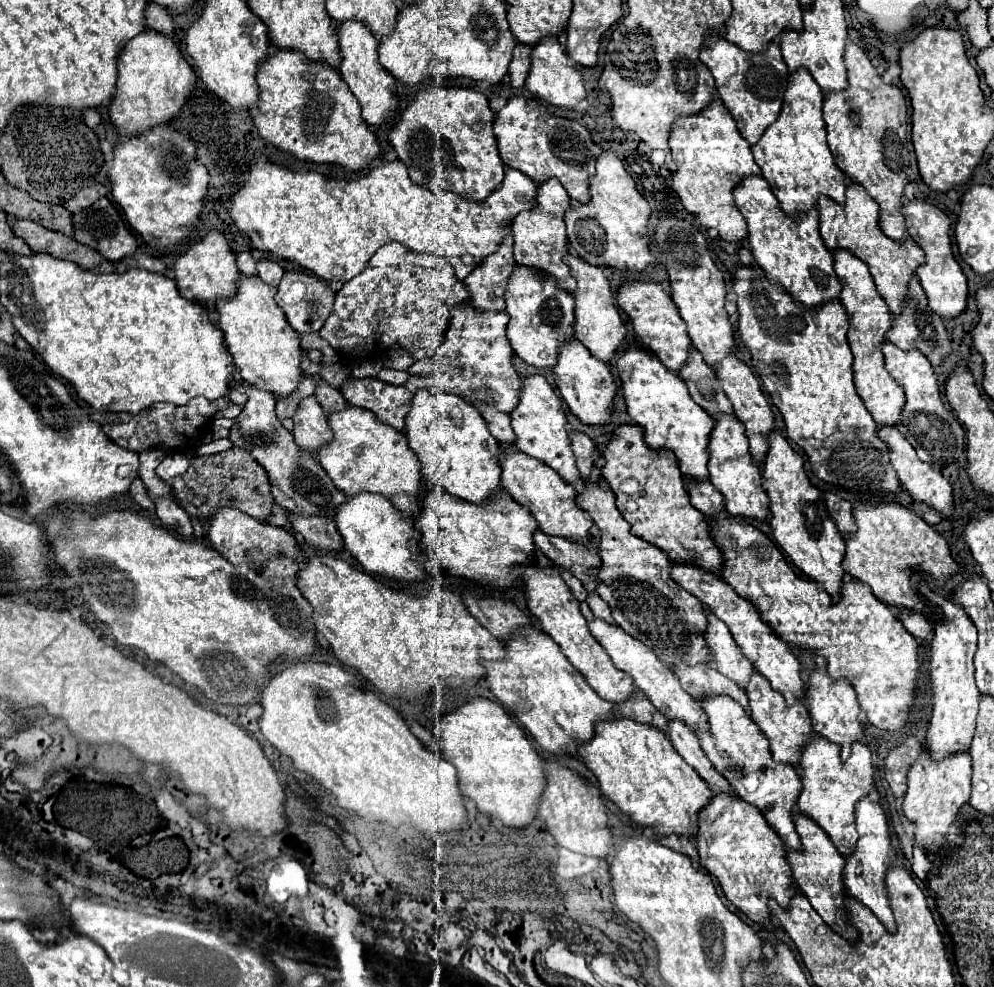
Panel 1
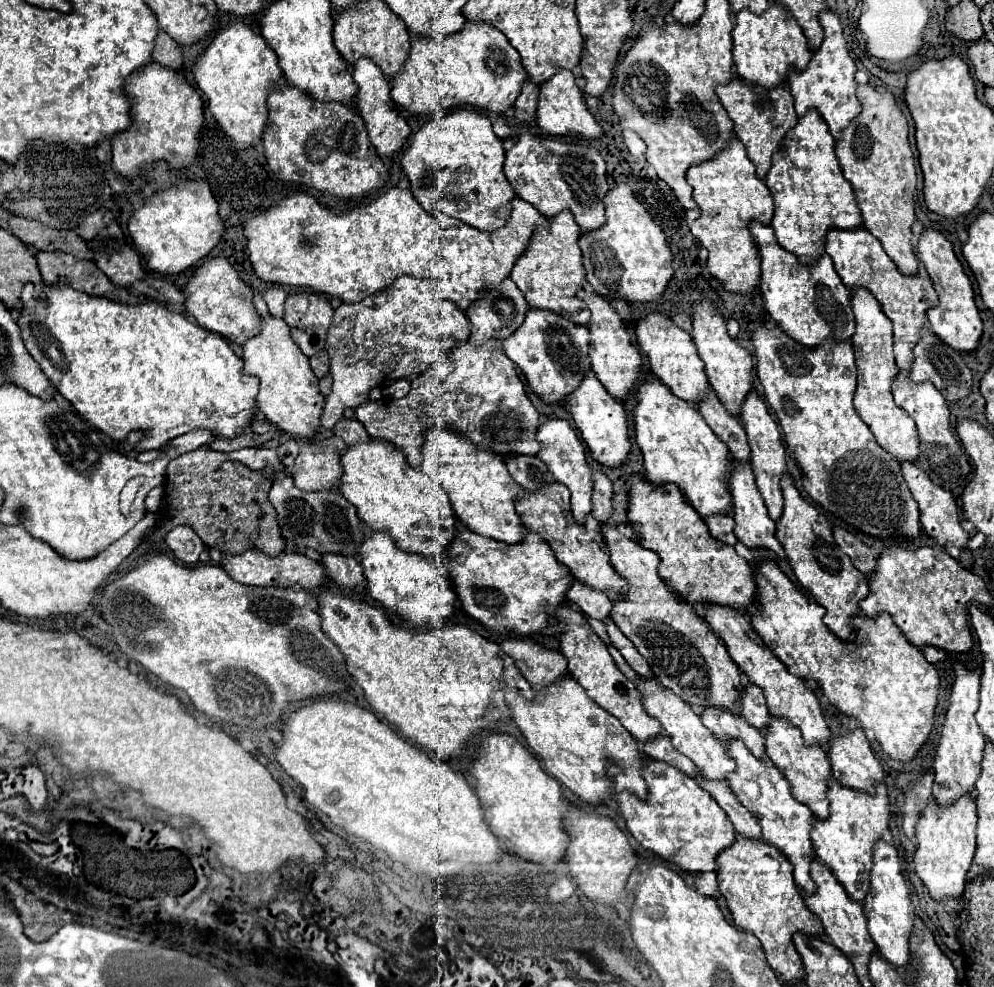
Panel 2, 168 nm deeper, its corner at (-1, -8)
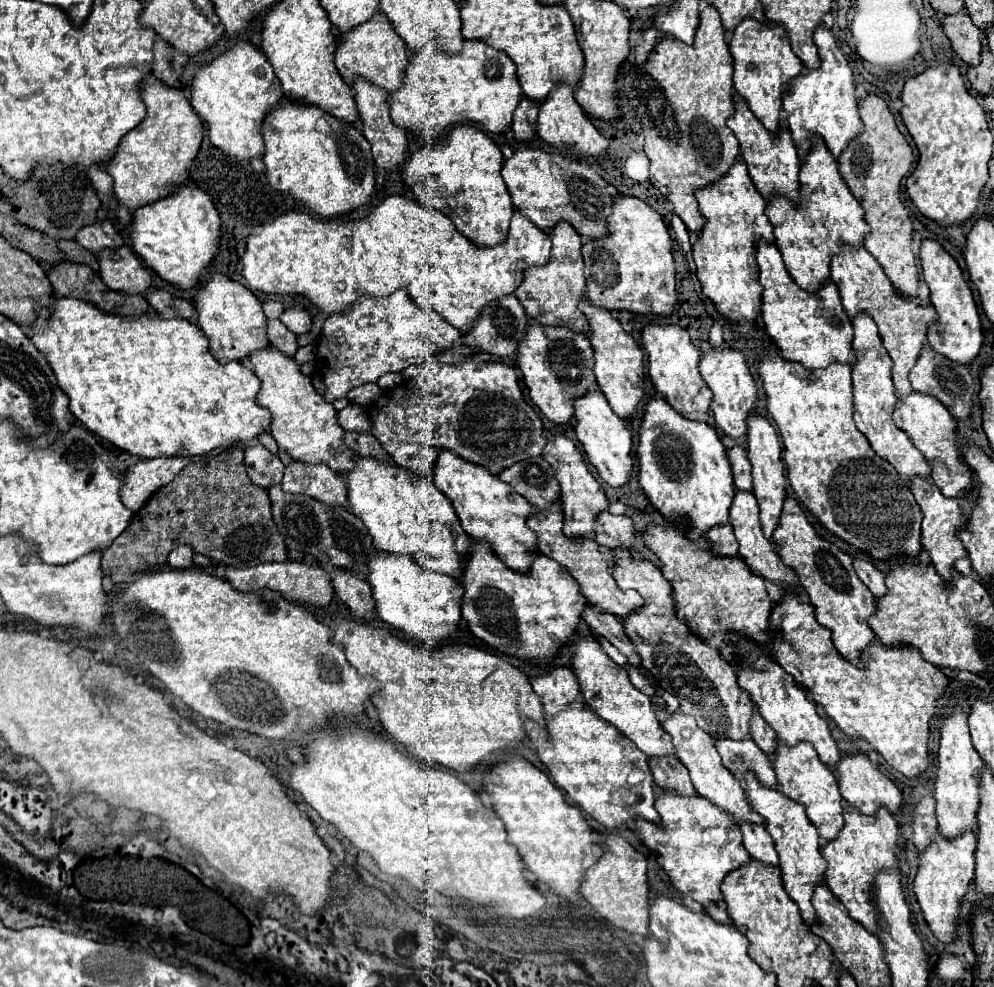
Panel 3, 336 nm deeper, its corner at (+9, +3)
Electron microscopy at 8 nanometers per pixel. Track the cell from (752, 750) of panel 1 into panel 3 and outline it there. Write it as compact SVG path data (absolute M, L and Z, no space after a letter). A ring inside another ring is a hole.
M751 772L745 776L745 782L747 782L747 798L753 810L759 816L763 816L763 820L767 822L767 832L775 840L775 850L779 852L779 860L781 860L779 862L781 878L783 878L787 894L797 902L803 920L809 926L819 924L815 908L811 904L811 896L815 888L823 884L823 876L825 876L825 858L821 856L821 838L819 838L817 828L807 820L805 808L789 800L781 790L761 786Z

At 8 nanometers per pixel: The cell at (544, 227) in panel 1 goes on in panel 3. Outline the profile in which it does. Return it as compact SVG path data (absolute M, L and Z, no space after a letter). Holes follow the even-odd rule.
M559 222L551 230L551 258L545 266L533 266L525 270L523 284L517 288L515 296L523 304L529 318L537 320L543 326L563 326L571 332L589 334L587 318L579 312L577 304L585 294L585 274L583 274L583 256L581 256L581 236L573 230L571 224Z

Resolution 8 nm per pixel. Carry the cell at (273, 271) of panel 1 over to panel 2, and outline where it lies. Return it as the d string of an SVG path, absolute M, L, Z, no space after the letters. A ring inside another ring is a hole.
M271 285L265 291L265 301L267 301L267 307L269 307L271 315L283 317L283 301L285 301L285 297L287 297L287 293L279 285Z

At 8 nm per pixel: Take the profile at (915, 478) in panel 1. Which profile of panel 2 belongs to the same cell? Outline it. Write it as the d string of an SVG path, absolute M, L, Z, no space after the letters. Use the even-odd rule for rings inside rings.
M899 461L901 463L901 473L903 473L903 479L907 481L909 489L911 489L911 495L913 499L917 501L919 505L919 511L921 511L921 525L923 525L923 531L933 537L939 545L945 545L945 543L951 543L959 549L963 549L969 541L969 533L963 531L961 527L961 515L959 515L959 507L955 503L955 497L951 495L951 491L935 485L923 469L919 469L915 463L911 461Z

